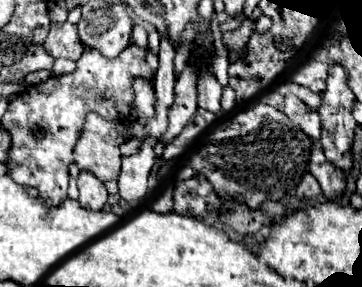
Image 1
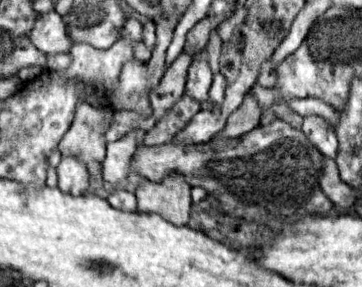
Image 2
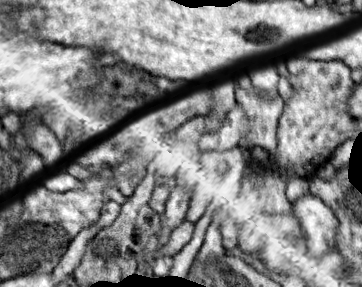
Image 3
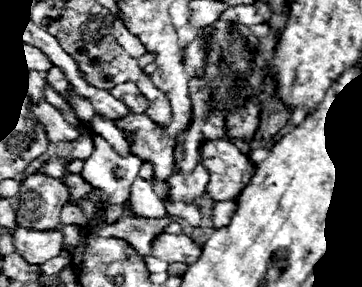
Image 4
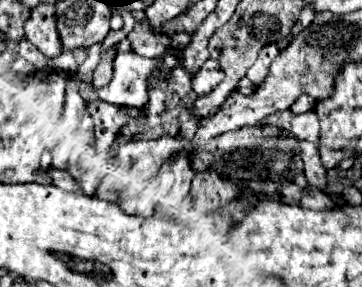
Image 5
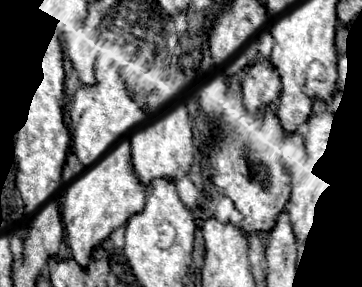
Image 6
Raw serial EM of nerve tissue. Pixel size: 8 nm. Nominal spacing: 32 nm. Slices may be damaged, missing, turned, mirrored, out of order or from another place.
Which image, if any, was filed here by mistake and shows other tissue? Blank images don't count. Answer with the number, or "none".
6

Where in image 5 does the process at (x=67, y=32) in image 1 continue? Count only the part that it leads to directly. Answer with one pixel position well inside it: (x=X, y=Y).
(x=41, y=30)

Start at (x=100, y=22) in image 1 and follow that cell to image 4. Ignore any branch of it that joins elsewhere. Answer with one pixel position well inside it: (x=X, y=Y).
(x=40, y=202)

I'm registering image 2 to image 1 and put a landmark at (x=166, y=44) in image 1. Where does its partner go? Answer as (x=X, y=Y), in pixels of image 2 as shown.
(x=162, y=36)

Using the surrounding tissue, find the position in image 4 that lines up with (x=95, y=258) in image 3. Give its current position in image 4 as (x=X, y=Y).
(x=89, y=16)

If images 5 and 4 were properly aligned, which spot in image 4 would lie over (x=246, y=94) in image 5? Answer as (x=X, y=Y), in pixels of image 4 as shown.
(x=155, y=65)

